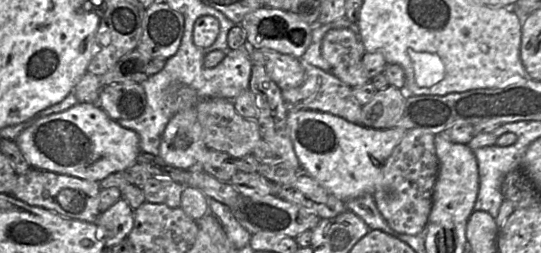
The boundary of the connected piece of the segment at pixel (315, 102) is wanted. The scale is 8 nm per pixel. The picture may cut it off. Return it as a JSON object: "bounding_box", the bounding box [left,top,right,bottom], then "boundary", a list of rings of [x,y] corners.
{"bounding_box":[281,64,362,125],"boundary":[[[303,64],[305,79],[300,86],[281,91],[287,113],[299,110],[326,112],[361,125],[362,106],[354,99],[352,88],[331,72],[323,71],[312,65]]]}

